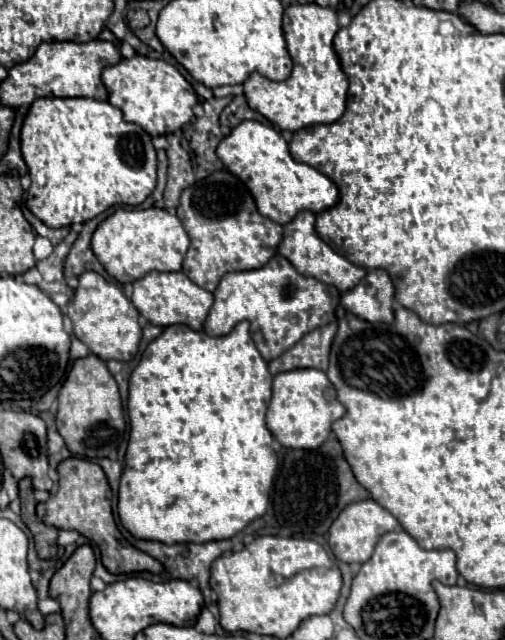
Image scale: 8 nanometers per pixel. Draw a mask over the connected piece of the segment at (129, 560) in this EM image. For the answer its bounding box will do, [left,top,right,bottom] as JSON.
[36,457,162,573]

